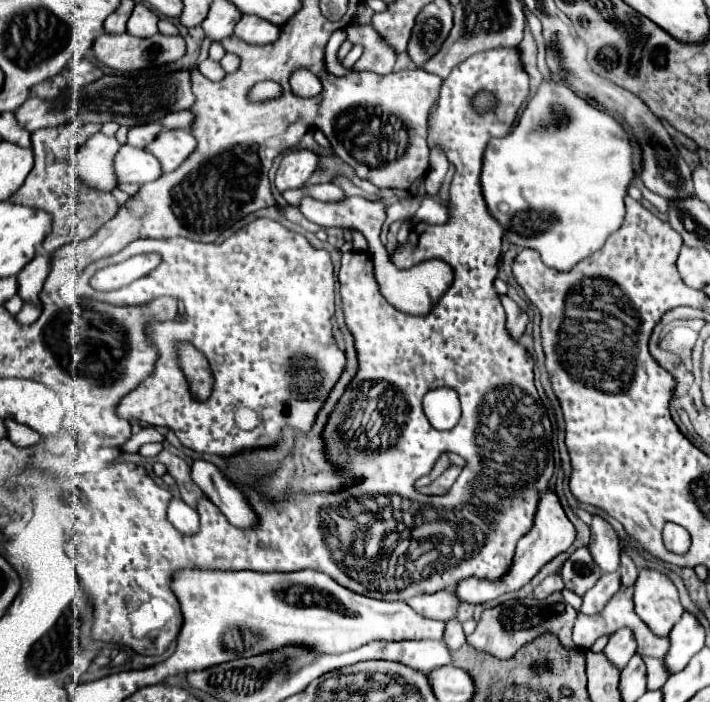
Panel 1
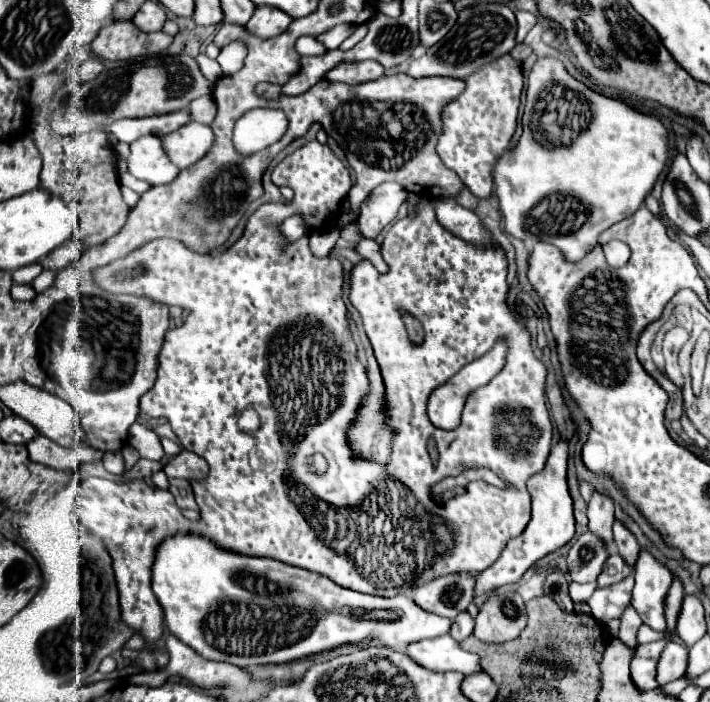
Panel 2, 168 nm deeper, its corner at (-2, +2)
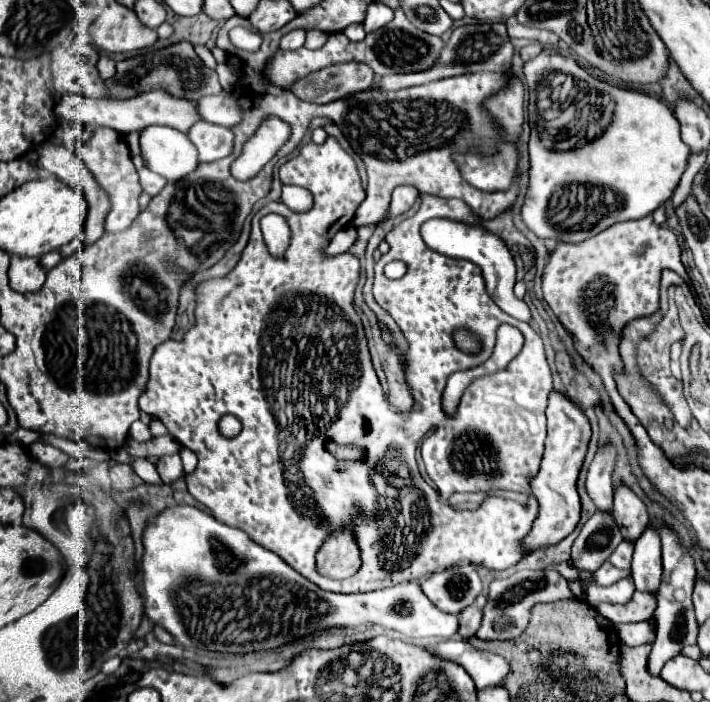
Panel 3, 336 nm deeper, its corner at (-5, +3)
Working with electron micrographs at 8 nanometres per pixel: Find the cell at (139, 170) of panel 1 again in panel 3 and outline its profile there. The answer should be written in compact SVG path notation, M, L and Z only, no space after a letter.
M150 125L142 129L140 147L144 165L168 181L178 181L198 167L194 143L190 143L186 133L174 131L174 127Z

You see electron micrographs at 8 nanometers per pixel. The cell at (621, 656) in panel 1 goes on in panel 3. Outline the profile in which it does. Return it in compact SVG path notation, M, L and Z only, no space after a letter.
M636 591L632 601L626 605L610 605L600 603L596 611L610 619L612 623L636 623L636 621L650 621L656 611L656 595L646 591Z

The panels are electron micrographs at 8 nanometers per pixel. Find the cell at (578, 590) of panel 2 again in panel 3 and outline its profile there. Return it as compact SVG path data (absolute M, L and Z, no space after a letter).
M608 561L594 573L594 581L598 585L612 585L624 577L630 577L630 571L622 571L622 569L616 569L614 565L610 565Z

